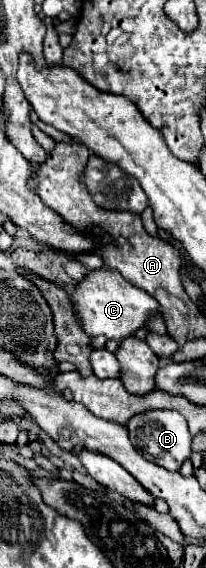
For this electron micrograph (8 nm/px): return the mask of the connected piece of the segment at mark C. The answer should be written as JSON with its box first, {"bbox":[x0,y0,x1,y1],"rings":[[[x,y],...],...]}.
{"bbox":[72,268,160,342],"rings":[[[110,268],[92,270],[82,282],[78,282],[72,302],[76,306],[76,314],[86,334],[90,336],[102,334],[118,342],[132,336],[136,330],[146,328],[146,314],[160,314],[158,304],[154,302],[154,298],[150,298],[150,294],[132,286],[122,278],[122,274],[118,274],[118,270]]]}

